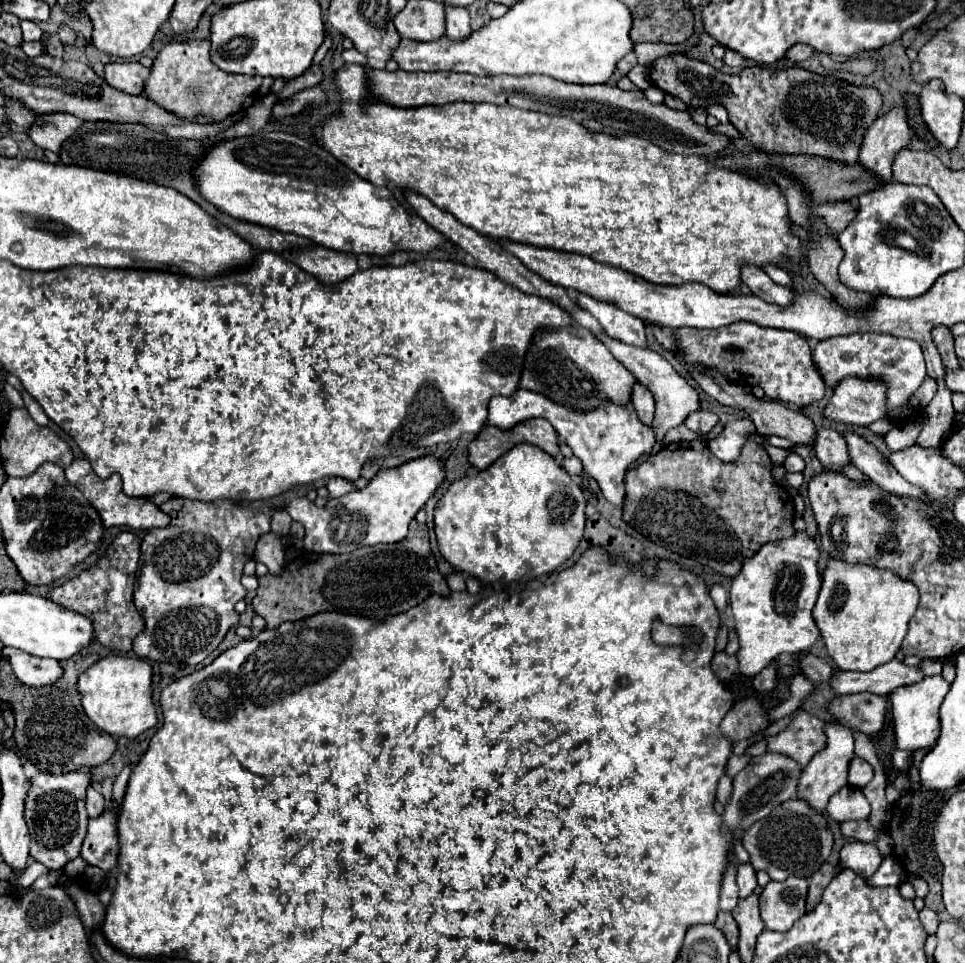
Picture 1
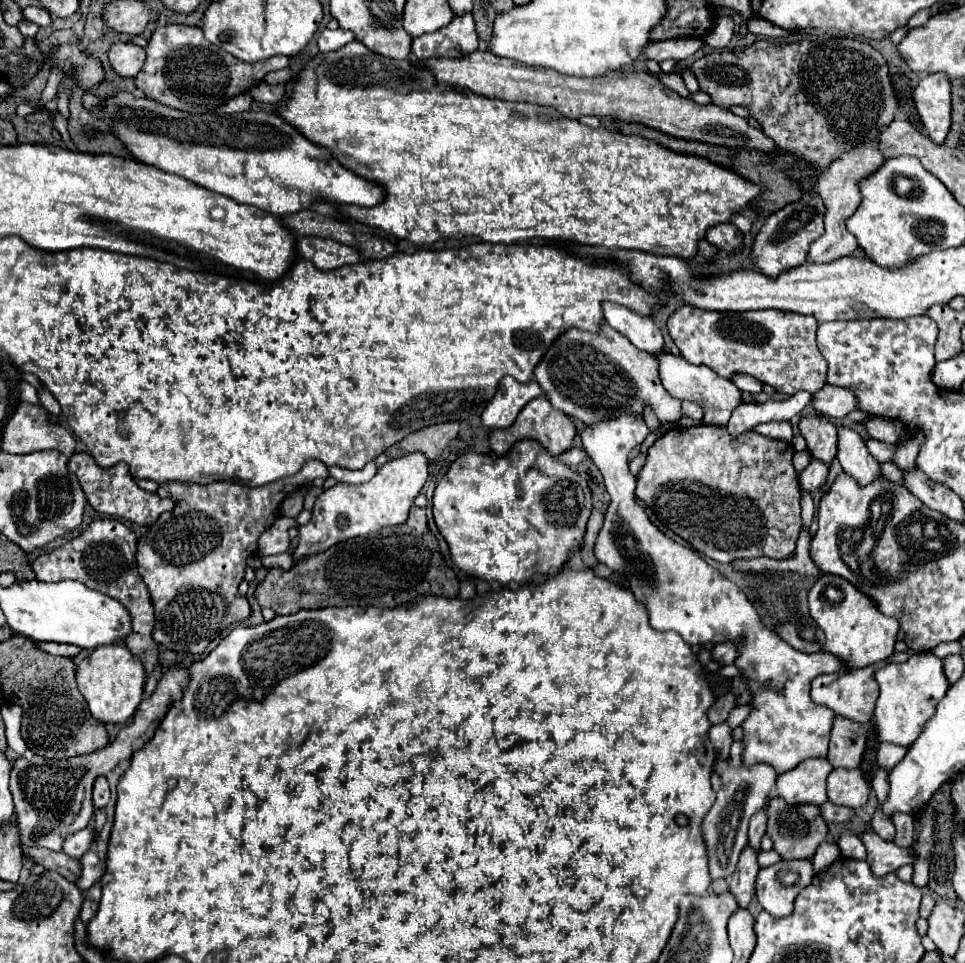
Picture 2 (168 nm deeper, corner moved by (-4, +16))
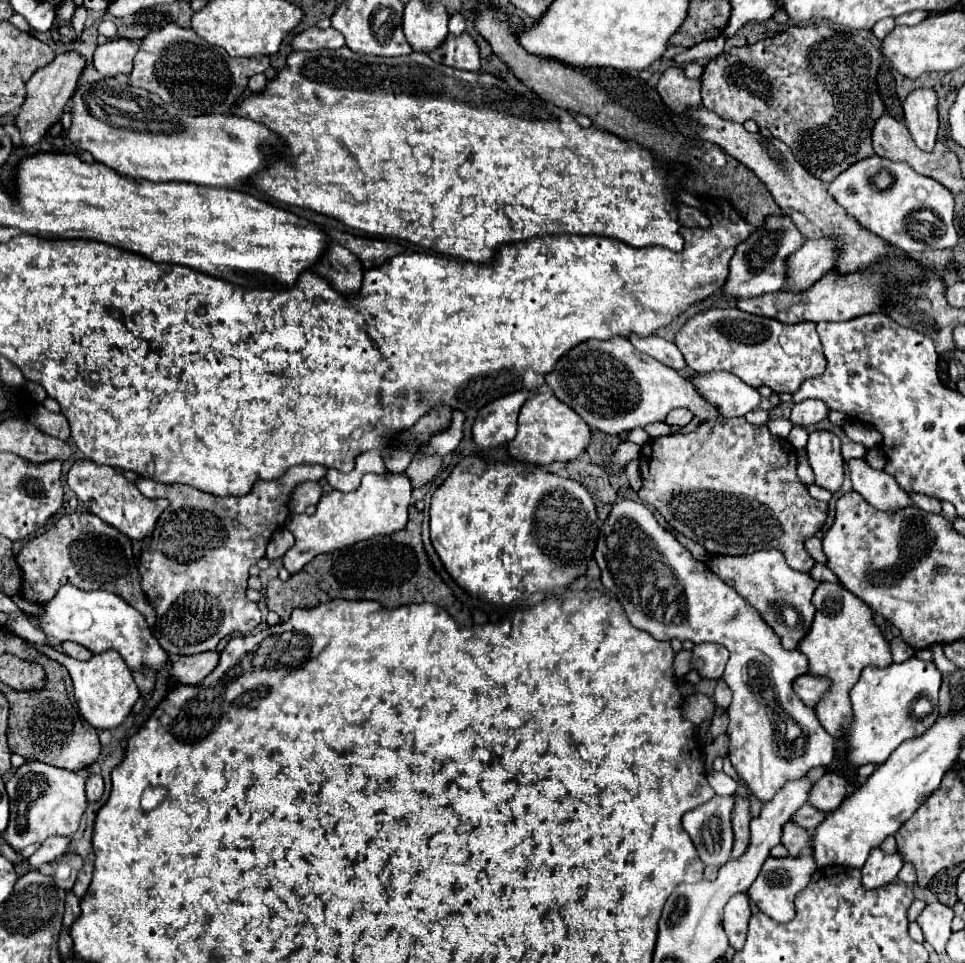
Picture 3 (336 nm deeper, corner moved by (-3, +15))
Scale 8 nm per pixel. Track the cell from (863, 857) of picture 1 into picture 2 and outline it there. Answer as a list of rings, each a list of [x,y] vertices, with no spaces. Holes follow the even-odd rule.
[[[874,832],[864,834],[864,846],[868,850],[866,862],[878,878],[896,872],[904,864],[914,864],[914,854],[910,848],[898,848],[894,842],[886,842]]]

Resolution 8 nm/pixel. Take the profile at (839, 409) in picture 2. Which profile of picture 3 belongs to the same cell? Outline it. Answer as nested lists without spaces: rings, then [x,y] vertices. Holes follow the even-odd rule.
[[[809,399],[809,401],[801,401],[793,405],[791,411],[791,421],[797,425],[811,425],[811,423],[819,423],[823,419],[827,419],[827,413],[831,409],[827,409],[827,405],[823,405],[823,401],[819,399]]]

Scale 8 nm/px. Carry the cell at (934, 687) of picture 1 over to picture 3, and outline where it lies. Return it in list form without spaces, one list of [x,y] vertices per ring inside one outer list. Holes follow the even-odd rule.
[[[911,657],[903,663],[893,663],[891,667],[865,667],[859,681],[851,689],[851,705],[855,719],[845,737],[849,761],[855,765],[881,765],[905,739],[917,737],[925,729],[929,729],[939,717],[939,687],[941,673],[933,661],[921,661],[917,657]],[[919,697],[927,697],[933,707],[933,711],[925,717],[915,717],[913,713],[913,705]]]

